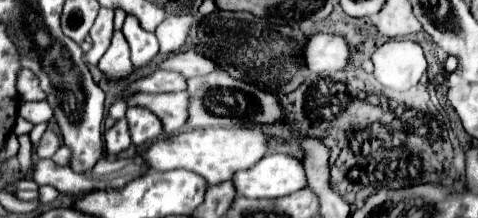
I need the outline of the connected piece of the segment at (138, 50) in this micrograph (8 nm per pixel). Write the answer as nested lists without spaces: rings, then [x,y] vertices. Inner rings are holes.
[[[128,16],[122,28],[128,44],[130,44],[130,60],[134,68],[144,68],[148,66],[154,56],[158,54],[158,40],[154,34],[146,32],[140,28],[138,20],[134,16]]]

